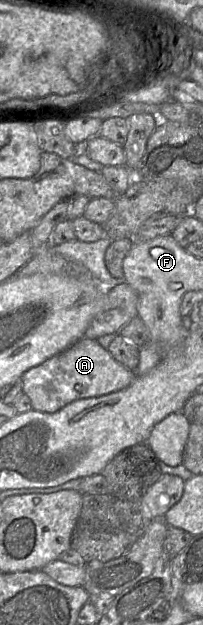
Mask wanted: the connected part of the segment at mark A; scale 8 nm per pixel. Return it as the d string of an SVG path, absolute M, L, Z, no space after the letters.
M82 338L69 349L51 357L40 365L27 370L20 378L22 393L29 397L32 409L38 412L55 413L73 401L104 396L128 387L136 373L117 362L96 339Z

